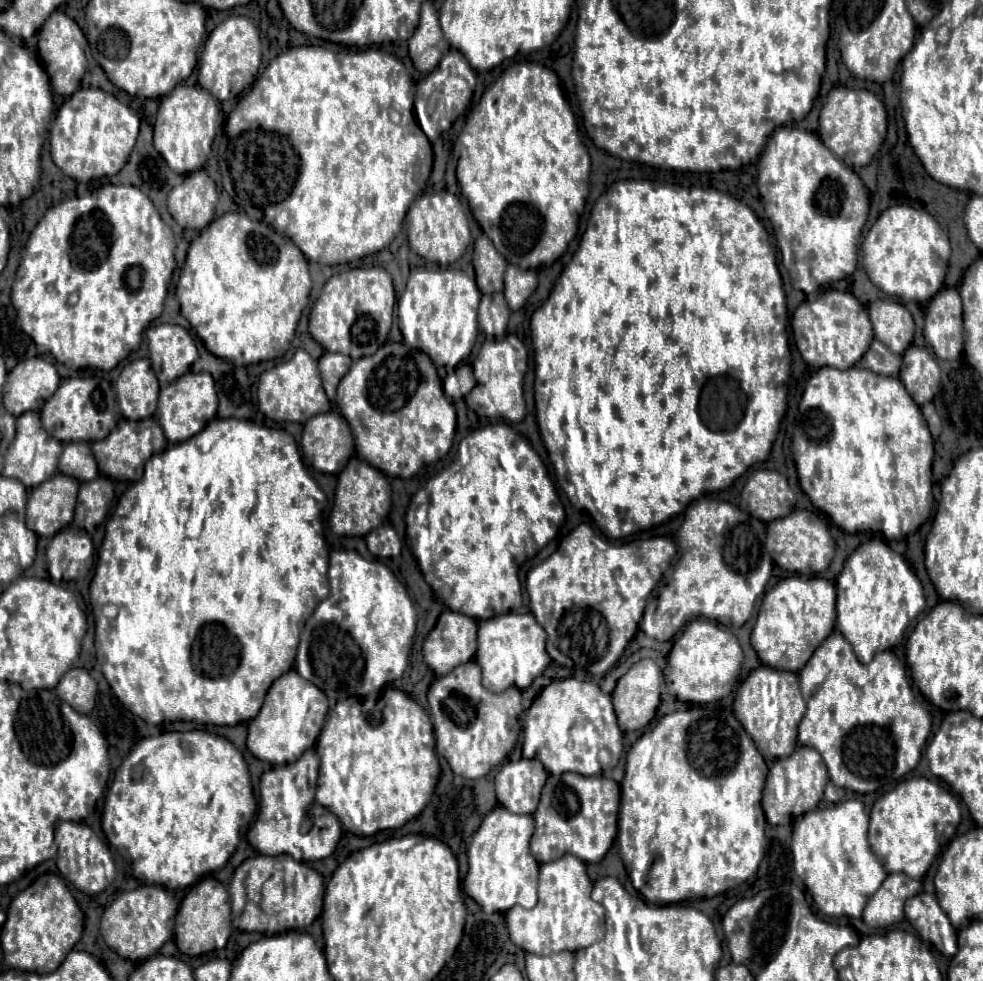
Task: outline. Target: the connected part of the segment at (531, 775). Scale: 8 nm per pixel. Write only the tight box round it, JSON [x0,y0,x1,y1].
[495,759,547,813]

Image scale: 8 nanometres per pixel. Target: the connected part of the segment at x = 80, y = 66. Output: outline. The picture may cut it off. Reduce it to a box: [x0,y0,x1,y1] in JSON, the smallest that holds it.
[38,11,87,97]

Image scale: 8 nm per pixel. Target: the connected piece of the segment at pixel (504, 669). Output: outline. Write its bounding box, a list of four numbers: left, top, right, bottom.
[475,613,551,693]

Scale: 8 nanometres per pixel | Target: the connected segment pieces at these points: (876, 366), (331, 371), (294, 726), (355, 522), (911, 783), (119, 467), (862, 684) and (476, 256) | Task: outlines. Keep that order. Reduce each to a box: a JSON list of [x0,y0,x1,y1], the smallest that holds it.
[[859,339,901,375],[319,353,351,401],[247,669,329,765],[329,457,391,537],[869,777,961,879],[91,418,167,481],[799,631,931,793],[473,235,505,295]]

